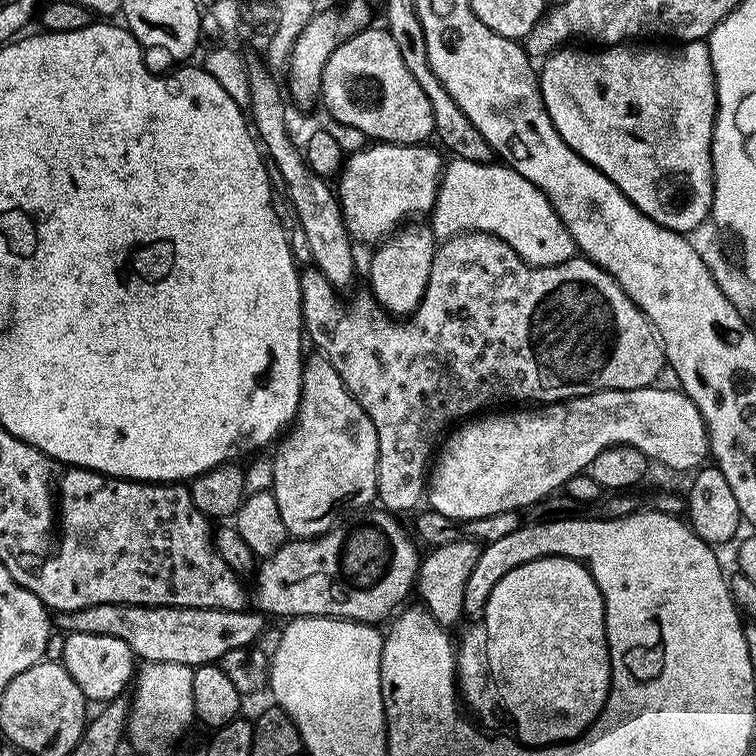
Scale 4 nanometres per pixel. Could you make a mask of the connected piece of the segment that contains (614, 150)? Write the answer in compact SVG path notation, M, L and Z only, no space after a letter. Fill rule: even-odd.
M704 40L680 42L672 46L676 48L651 48L648 44L651 43L621 42L596 50L600 52L587 52L584 48L573 52L572 47L561 46L541 63L545 63L544 65L539 65L540 96L558 134L566 142L566 146L570 146L570 150L574 150L587 164L606 174L606 178L610 178L610 182L614 182L614 186L618 186L618 190L626 194L629 202L656 224L681 234L692 234L704 219L709 219L712 211L712 130L716 121L716 79L710 62L710 50Z

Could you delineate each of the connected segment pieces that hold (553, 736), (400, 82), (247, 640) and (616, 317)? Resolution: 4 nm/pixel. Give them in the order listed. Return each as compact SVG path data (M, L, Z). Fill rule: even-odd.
M543 556L522 566L515 567L498 580L494 589L484 598L484 617L482 623L487 631L488 672L493 689L502 708L510 714L516 728L515 737L526 746L552 746L575 739L591 727L593 721L604 711L605 700L609 694L609 682L612 679L612 667L609 664L608 639L605 634L605 604L601 588L594 582L593 576L583 563L569 556Z
M369 26L354 34L346 42L334 50L334 54L326 57L322 64L322 86L320 100L322 108L329 113L331 119L339 124L354 126L354 130L362 130L365 138L372 142L386 144L424 144L427 136L436 131L434 126L434 110L430 110L430 98L422 94L422 86L414 82L414 74L406 70L406 62L402 62L402 53L398 51L398 42L383 27Z
M99 604L98 606L86 606L82 610L73 612L61 612L58 616L58 624L59 627L60 624L64 627L65 633L106 634L112 638L122 638L122 642L126 642L126 646L130 646L133 657L139 658L141 661L154 664L178 662L195 670L204 664L219 662L227 651L239 648L249 649L257 643L255 640L264 632L265 617L259 611L251 611L231 612L217 608L144 608L140 604Z
M461 232L460 235L450 237L437 247L426 294L415 312L407 319L389 316L368 290L364 290L361 296L354 297L349 304L343 304L336 297L339 296L337 289L333 288L330 281L315 266L308 266L308 269L300 272L300 293L302 294L304 332L307 339L313 340L320 347L317 348L319 355L326 357L330 366L338 370L338 378L342 378L346 390L362 406L362 410L366 410L370 422L374 422L374 430L378 434L376 494L379 503L384 503L381 505L393 514L401 514L400 512L408 512L411 508L421 507L419 504L420 502L422 504L426 496L430 461L437 451L438 441L445 435L444 427L452 423L455 425L465 418L475 417L479 413L476 411L486 407L491 400L496 404L502 403L503 400L541 400L539 403L547 406L573 400L575 396L589 396L606 390L646 388L655 385L659 381L656 379L659 378L660 371L665 371L666 368L664 346L660 342L660 335L656 333L656 327L647 320L644 311L638 308L629 296L624 295L624 291L616 285L616 279L611 274L597 268L587 258L573 258L562 264L537 268L527 264L506 242L485 232Z

